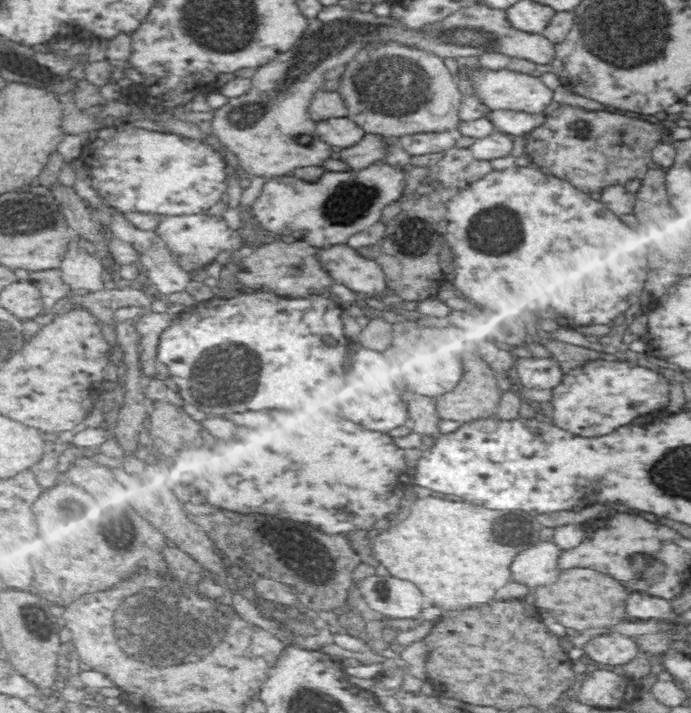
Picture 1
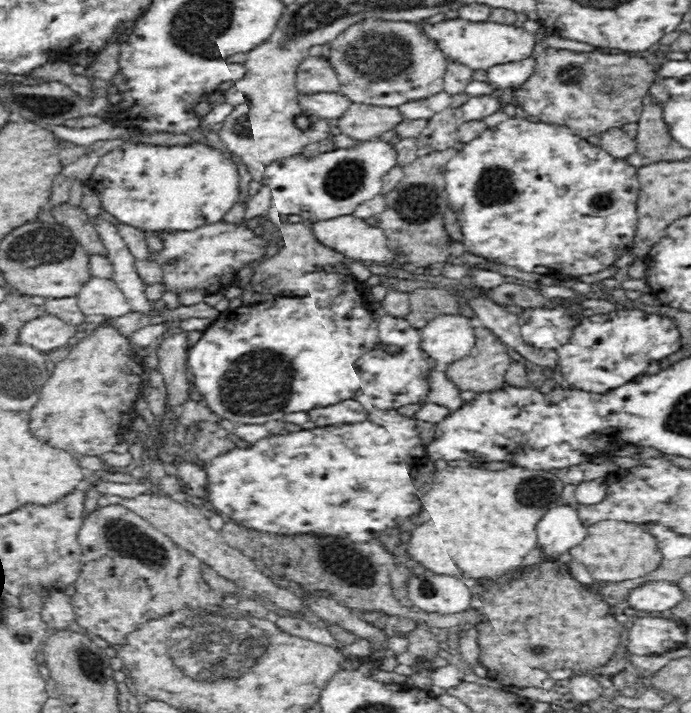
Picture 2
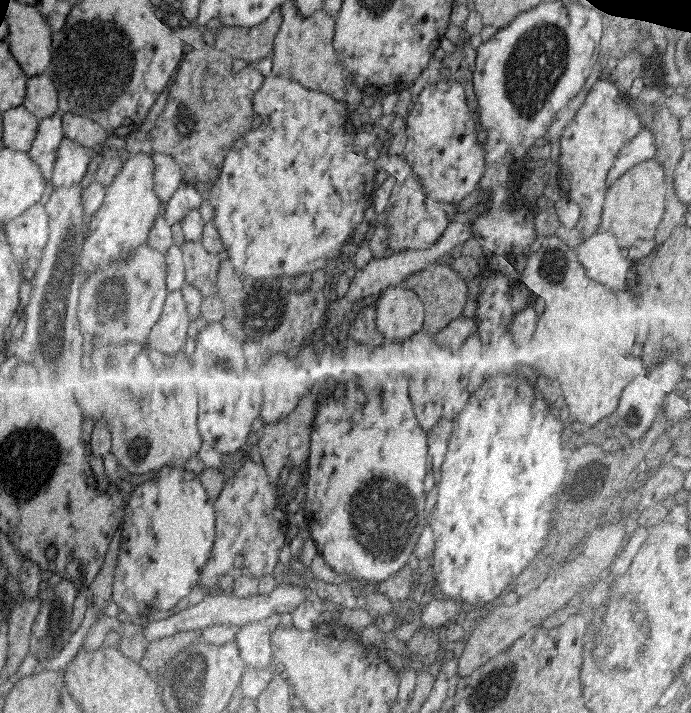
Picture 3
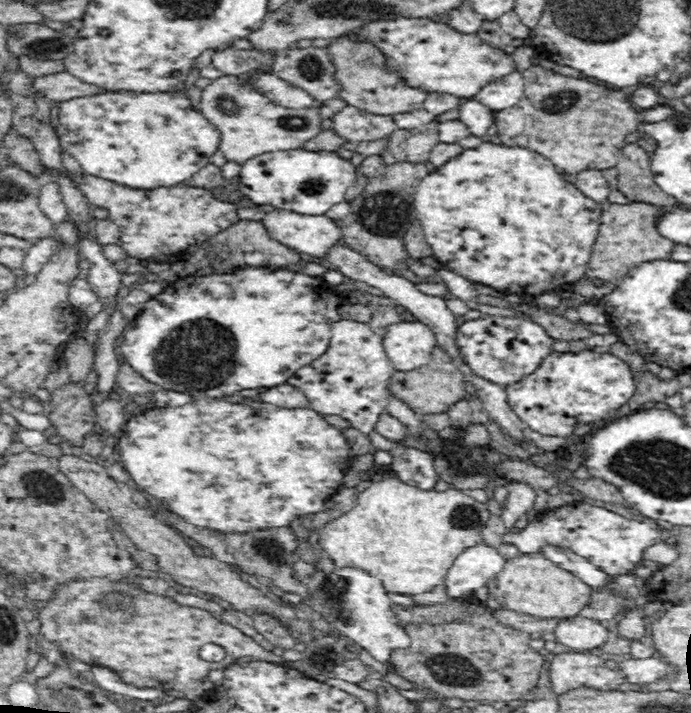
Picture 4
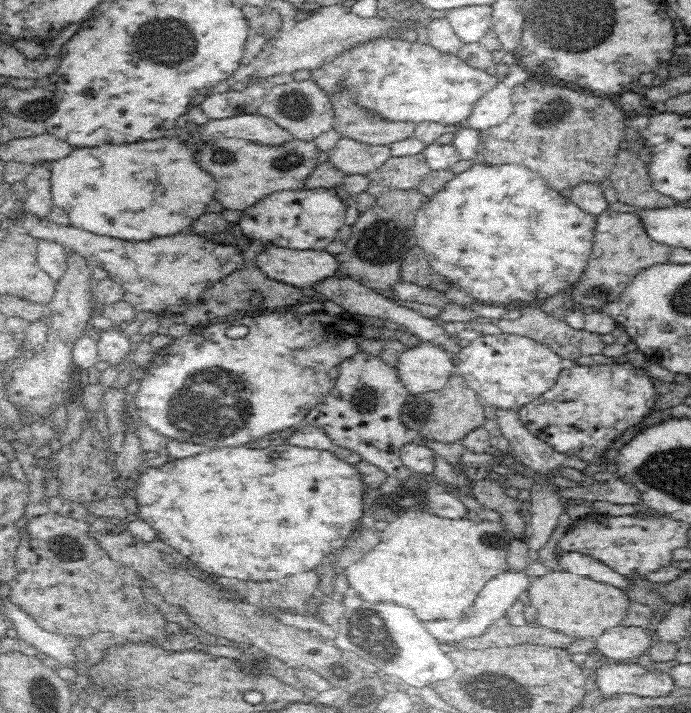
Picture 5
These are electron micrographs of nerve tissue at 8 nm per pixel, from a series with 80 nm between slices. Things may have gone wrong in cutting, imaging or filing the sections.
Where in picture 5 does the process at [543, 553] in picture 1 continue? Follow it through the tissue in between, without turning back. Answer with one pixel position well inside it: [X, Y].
[501, 592]

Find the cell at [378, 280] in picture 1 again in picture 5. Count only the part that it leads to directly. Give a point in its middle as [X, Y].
[306, 270]

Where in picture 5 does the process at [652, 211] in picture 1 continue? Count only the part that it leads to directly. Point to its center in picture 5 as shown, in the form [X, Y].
[630, 180]

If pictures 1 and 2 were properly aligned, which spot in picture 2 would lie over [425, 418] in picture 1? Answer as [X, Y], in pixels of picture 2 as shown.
[436, 390]

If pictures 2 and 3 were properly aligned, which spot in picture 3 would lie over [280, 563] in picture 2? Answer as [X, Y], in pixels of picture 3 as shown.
[560, 549]

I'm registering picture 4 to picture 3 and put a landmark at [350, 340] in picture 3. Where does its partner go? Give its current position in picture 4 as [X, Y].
[368, 305]

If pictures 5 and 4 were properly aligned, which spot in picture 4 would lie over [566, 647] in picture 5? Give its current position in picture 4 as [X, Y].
[529, 631]

